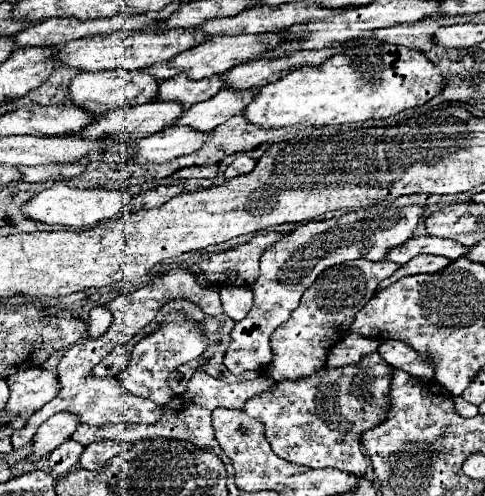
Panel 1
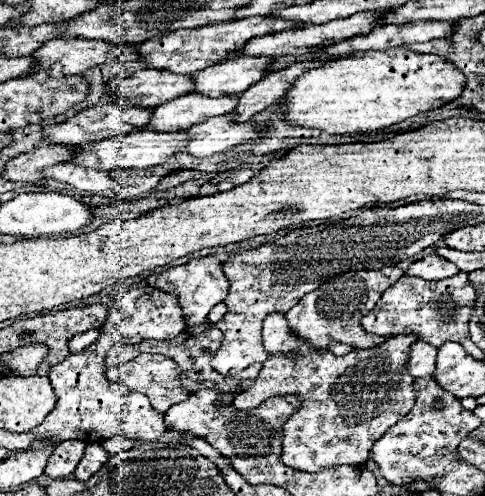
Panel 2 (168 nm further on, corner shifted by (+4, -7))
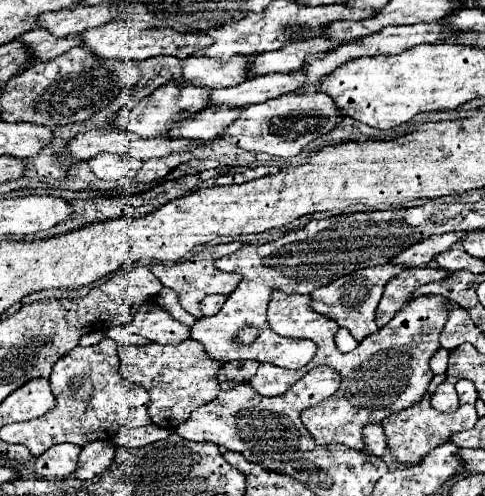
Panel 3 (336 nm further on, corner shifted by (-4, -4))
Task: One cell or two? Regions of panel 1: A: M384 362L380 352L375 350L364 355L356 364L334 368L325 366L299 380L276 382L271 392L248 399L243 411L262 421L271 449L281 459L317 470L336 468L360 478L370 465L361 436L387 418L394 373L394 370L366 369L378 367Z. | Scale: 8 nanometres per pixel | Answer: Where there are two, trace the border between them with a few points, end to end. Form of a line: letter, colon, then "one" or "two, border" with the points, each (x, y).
A: one

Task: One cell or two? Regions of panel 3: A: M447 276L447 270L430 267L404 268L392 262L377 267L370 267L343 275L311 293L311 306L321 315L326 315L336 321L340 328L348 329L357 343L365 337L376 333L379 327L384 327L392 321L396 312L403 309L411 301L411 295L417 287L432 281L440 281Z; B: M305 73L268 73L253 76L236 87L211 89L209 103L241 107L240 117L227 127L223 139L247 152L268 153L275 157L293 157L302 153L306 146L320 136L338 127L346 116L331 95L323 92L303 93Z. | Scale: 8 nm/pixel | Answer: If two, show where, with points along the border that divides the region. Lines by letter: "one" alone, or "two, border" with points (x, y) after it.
A: two, border (405, 268), (397, 273), (383, 288), (374, 313), (374, 319), (378, 328)
B: two, border (301, 91), (268, 98), (264, 102), (248, 104), (242, 108)

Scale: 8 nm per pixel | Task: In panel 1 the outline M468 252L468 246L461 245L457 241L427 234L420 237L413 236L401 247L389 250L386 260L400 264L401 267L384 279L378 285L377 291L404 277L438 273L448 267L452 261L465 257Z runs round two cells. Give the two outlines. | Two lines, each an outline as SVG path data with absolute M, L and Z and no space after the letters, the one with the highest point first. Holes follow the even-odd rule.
M426 234L420 237L413 236L408 241L405 241L401 247L389 250L386 260L401 266L408 263L413 257L431 254L448 257L452 261L457 261L457 259L465 257L465 254L468 254L468 252L469 248L467 245L461 245L457 241Z
M423 254L413 257L408 263L401 265L400 269L394 272L394 274L387 279L384 279L384 281L378 285L377 291L381 291L388 287L388 285L391 285L391 283L395 283L395 281L404 277L418 274L438 273L442 271L442 269L445 269L445 267L448 267L450 263L452 263L451 259L440 255Z

